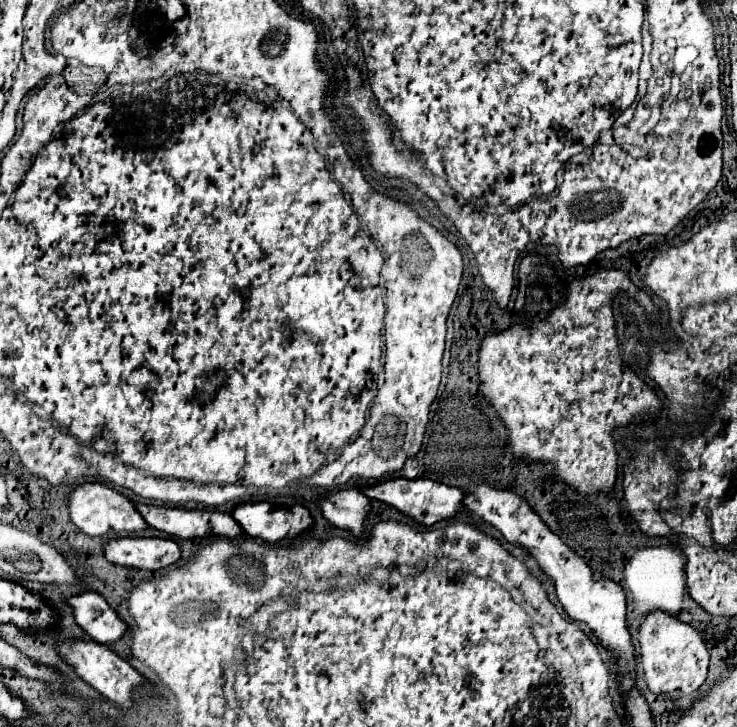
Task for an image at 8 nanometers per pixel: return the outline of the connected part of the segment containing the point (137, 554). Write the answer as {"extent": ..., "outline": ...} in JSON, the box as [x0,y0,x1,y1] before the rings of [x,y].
{"extent":[102,538,180,570],"outline":[[[112,538],[102,544],[102,552],[112,564],[142,570],[160,570],[180,558],[178,544],[166,538]]]}

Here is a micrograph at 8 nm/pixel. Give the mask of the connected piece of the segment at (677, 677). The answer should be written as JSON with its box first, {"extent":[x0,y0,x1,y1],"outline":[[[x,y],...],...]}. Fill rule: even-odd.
{"extent":[638,610,710,699],"outline":[[[652,610],[638,626],[638,642],[644,678],[656,696],[675,699],[679,695],[692,695],[704,684],[710,656],[700,634],[690,624],[684,624],[680,618],[662,610]]]}

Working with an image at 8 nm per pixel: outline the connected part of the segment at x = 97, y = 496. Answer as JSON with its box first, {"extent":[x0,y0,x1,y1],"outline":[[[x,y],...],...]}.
{"extent":[66,482,148,536],"outline":[[[84,482],[84,484],[76,486],[68,494],[66,504],[68,504],[72,522],[88,536],[106,536],[106,534],[114,534],[114,532],[136,532],[136,530],[148,528],[148,524],[142,520],[142,516],[138,514],[138,510],[126,496],[122,496],[120,492],[108,488],[100,482]]]}

